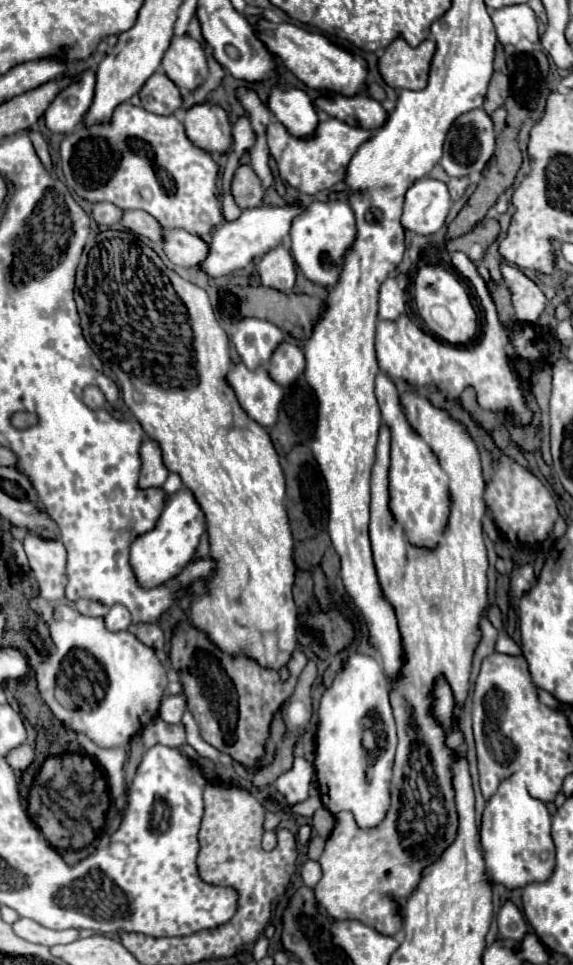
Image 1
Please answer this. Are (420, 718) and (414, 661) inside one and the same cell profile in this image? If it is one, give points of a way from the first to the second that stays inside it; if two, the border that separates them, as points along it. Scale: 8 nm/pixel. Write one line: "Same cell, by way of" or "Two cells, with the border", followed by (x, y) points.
Same cell, by way of (418, 690)

